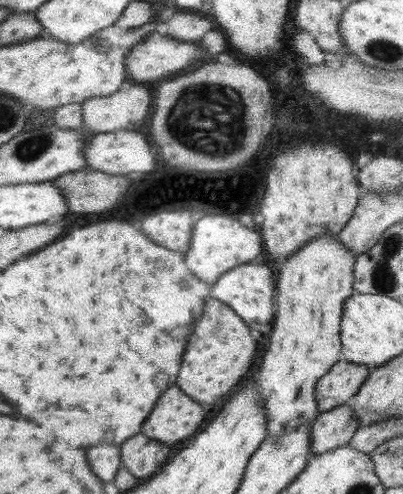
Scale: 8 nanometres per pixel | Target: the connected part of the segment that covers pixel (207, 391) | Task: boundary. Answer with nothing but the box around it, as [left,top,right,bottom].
[178,298,256,404]

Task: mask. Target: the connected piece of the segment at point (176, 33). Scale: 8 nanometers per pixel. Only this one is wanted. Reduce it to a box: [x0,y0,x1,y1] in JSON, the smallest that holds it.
[163,12,216,43]

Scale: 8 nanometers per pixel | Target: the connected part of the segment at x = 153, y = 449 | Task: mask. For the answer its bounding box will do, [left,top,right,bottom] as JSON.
[122,434,170,478]

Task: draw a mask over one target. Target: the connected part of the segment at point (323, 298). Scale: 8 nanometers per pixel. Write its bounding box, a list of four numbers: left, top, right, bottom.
[255,234,356,436]

